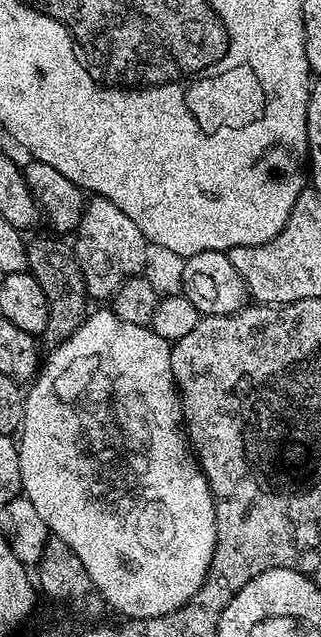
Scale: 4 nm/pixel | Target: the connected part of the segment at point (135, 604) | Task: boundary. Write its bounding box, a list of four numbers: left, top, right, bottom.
[17,309,217,619]

